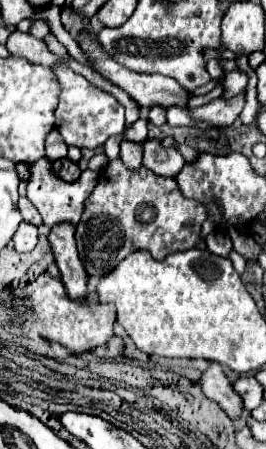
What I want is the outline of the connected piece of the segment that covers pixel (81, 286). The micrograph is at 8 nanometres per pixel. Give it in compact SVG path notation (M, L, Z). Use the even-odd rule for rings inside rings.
M57 223L49 233L49 245L55 255L55 263L61 271L61 281L71 299L85 301L87 299L87 273L79 259L75 247L75 225Z

